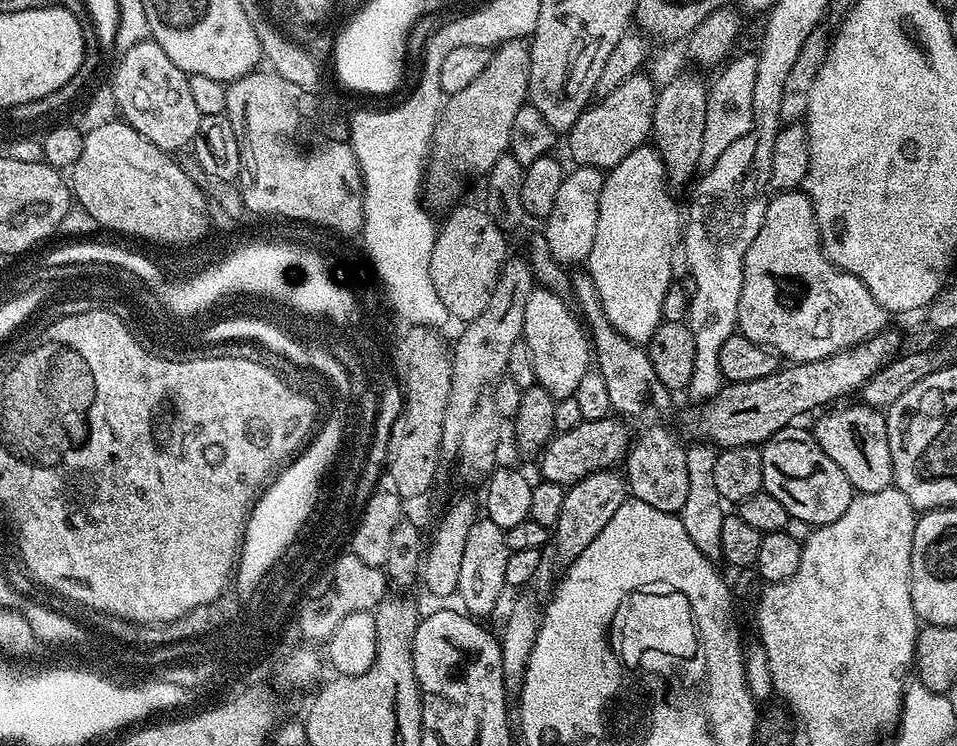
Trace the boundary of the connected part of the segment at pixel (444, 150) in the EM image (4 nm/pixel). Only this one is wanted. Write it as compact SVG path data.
M523 39L508 40L499 45L489 55L486 70L482 70L482 74L478 74L478 78L474 78L470 86L447 97L446 103L441 107L440 115L436 118L436 128L432 132L430 155L426 161L422 185L423 199L433 209L451 209L461 199L460 191L464 188L464 179L467 176L483 177L494 166L494 162L498 162L498 158L508 152L510 130L514 130L514 114L518 114L520 107L528 100L528 79L532 61L528 49L529 45Z

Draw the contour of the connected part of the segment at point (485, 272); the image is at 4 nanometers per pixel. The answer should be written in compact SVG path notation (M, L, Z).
M460 202L447 213L448 216L436 229L434 250L430 250L430 282L434 282L434 290L438 290L438 298L446 305L449 317L467 322L478 318L482 310L486 310L486 302L490 302L490 294L494 294L494 286L500 280L500 271L505 260L509 259L508 244L504 241L505 229L499 228L488 216L483 207L475 208L472 204Z

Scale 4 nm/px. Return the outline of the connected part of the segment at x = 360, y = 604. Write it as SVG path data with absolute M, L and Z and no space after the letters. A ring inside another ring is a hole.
M350 550L345 551L345 556L338 556L331 561L332 581L313 600L305 599L299 605L298 615L302 625L299 635L308 639L305 641L327 642L334 630L338 630L338 622L342 622L342 618L359 612L372 612L386 598L389 591L387 588L390 588L390 581L383 568L375 568L367 562L362 562L362 558L358 558Z

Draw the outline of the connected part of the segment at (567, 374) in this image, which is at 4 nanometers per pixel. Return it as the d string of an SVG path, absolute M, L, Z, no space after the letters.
M539 286L533 287L530 298L526 298L522 339L530 350L530 362L534 362L536 384L545 388L557 401L567 396L575 396L578 382L582 382L582 378L586 378L590 370L589 333L578 319L577 313L568 307L565 300Z

